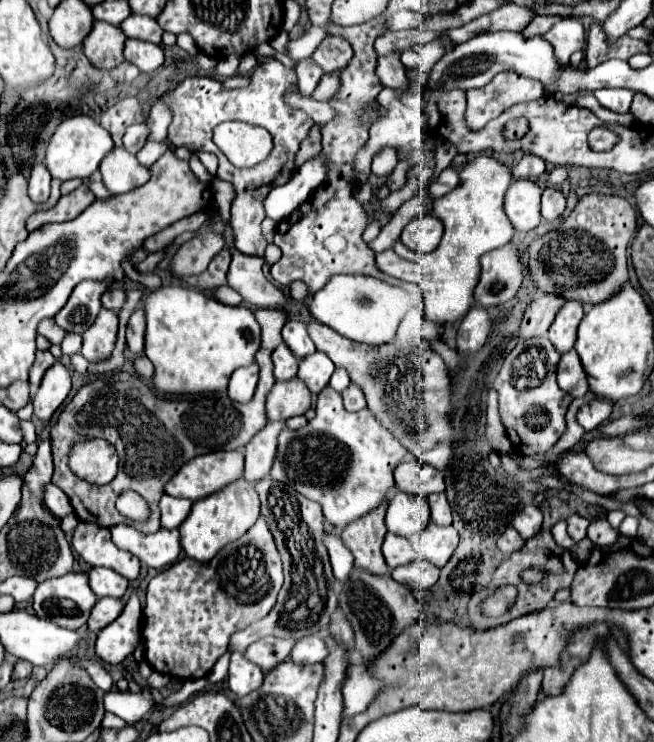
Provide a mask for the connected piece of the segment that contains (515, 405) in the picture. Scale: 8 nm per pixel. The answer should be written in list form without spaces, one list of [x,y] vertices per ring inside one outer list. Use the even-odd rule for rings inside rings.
[[[530,338],[518,342],[502,362],[502,368],[494,380],[494,388],[500,394],[500,420],[516,454],[520,452],[524,456],[532,456],[546,452],[566,430],[566,410],[574,398],[560,390],[556,382],[558,360],[560,354],[554,350],[548,338]]]

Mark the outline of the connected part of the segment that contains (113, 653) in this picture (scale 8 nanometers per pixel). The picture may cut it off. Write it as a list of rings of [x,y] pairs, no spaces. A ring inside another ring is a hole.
[[[132,596],[124,606],[124,612],[108,624],[96,640],[96,656],[106,664],[120,664],[126,656],[136,650],[140,640],[138,624],[142,618],[142,608],[138,596]]]

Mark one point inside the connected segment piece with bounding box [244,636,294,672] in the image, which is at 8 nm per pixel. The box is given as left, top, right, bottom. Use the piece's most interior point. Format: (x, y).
(269, 651)

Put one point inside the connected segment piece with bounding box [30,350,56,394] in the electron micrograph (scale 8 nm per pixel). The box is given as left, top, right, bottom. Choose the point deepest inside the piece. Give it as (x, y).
(44, 360)

